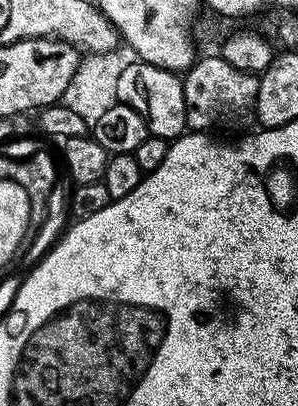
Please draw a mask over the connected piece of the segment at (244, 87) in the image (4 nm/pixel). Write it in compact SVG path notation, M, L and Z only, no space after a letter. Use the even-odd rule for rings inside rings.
M218 54L200 55L182 77L185 90L185 118L193 132L207 132L211 128L243 128L255 120L255 103L259 76L253 72L229 66Z

